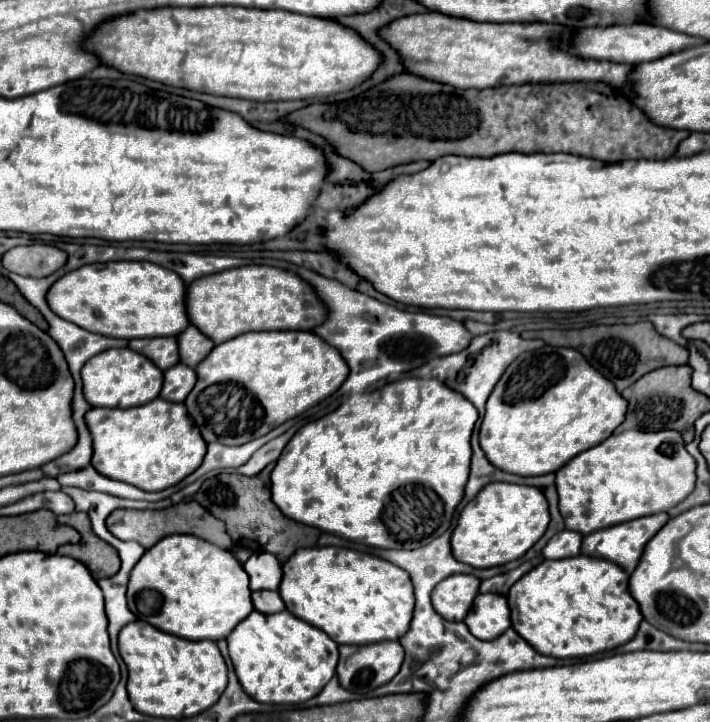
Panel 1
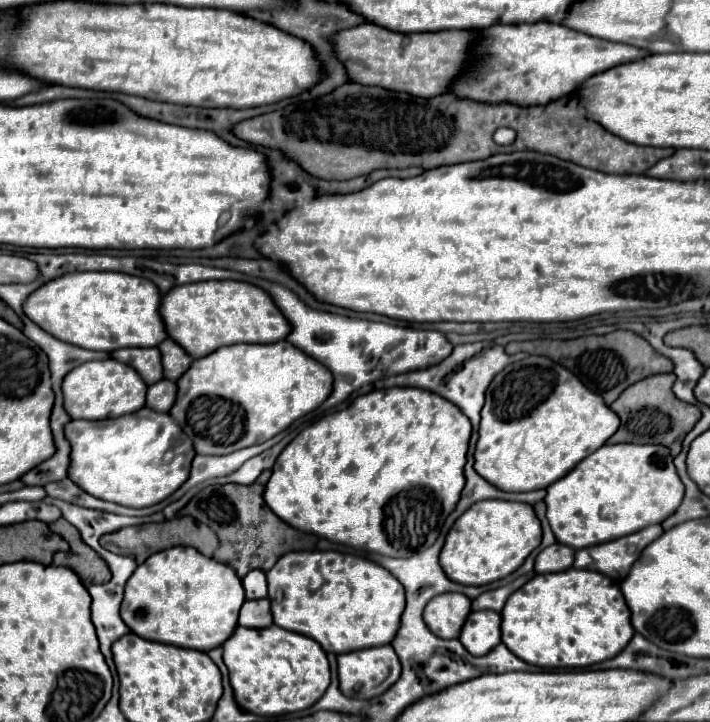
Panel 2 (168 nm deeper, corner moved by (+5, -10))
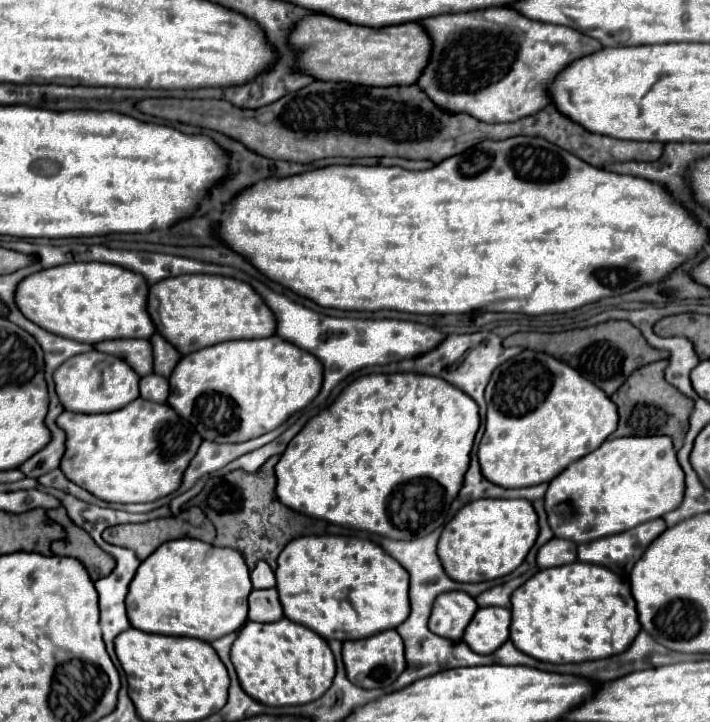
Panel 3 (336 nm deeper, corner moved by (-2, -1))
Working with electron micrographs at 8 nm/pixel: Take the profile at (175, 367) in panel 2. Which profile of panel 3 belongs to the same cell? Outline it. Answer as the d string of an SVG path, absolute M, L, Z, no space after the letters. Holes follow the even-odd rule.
M154 333L148 341L152 341L154 373L158 373L158 375L162 375L162 377L170 377L172 369L174 369L176 363L180 361L180 353L178 353L168 341L164 341L158 333Z

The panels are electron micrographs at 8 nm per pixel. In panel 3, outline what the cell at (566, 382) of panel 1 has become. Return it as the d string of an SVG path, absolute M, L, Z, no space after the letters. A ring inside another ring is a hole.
M522 351L510 361L496 367L486 387L486 431L478 445L482 475L498 487L532 487L552 481L560 471L580 457L592 453L608 435L616 431L618 411L610 397L584 379L576 369L546 353Z

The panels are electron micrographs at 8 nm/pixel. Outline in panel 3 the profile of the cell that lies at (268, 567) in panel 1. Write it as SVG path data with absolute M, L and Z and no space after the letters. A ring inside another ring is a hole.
M260 561L256 565L256 569L250 573L250 579L252 579L254 589L268 589L268 587L274 587L276 585L274 571L268 567L266 561Z

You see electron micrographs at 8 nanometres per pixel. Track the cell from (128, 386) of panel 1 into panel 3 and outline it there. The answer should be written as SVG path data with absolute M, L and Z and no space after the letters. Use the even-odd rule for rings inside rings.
M98 351L80 353L80 357L70 357L54 373L56 395L62 407L74 413L116 411L140 395L138 381L140 377L134 373L134 369L126 361L120 361L118 357L110 357Z

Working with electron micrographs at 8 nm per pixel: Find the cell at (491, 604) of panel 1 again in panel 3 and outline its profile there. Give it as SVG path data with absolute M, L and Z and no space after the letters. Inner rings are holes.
M482 607L476 611L468 629L464 631L464 643L480 655L494 653L510 635L510 611L504 607Z

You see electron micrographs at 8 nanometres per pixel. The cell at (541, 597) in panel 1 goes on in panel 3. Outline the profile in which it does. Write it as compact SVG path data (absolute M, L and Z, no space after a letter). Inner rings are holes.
M576 561L542 569L512 593L510 641L544 663L582 663L618 655L640 629L630 585L602 565Z

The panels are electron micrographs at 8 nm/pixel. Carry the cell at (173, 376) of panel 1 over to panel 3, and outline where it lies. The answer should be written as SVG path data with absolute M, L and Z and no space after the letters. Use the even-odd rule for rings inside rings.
M148 375L140 379L140 397L156 403L166 403L168 399L168 379L160 375Z

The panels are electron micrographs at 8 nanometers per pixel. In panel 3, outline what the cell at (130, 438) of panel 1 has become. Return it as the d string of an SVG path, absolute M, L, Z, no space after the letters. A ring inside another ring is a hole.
M140 397L110 413L82 415L64 411L56 423L66 433L66 451L60 461L60 469L64 469L64 475L70 481L76 481L76 485L88 489L88 493L108 503L150 503L174 493L182 483L188 463L202 443L202 437L196 433L196 429L192 429L192 425L184 421L170 405L152 403Z

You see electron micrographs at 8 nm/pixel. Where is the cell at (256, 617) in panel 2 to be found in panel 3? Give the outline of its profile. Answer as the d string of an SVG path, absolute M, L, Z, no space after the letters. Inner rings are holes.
M260 589L252 591L248 595L248 619L250 621L260 621L260 623L272 623L280 621L284 617L282 605L278 601L278 591L272 589Z

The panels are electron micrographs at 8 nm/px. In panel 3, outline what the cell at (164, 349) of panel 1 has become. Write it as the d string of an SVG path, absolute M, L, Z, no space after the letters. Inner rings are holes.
M114 339L100 341L94 345L96 351L120 357L126 361L140 377L152 373L152 347L146 339Z

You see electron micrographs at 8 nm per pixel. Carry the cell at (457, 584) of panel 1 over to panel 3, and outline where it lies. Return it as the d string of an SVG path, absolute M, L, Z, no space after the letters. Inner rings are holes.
M464 591L442 593L436 597L432 607L430 631L446 639L460 641L476 609L478 609L476 601Z

